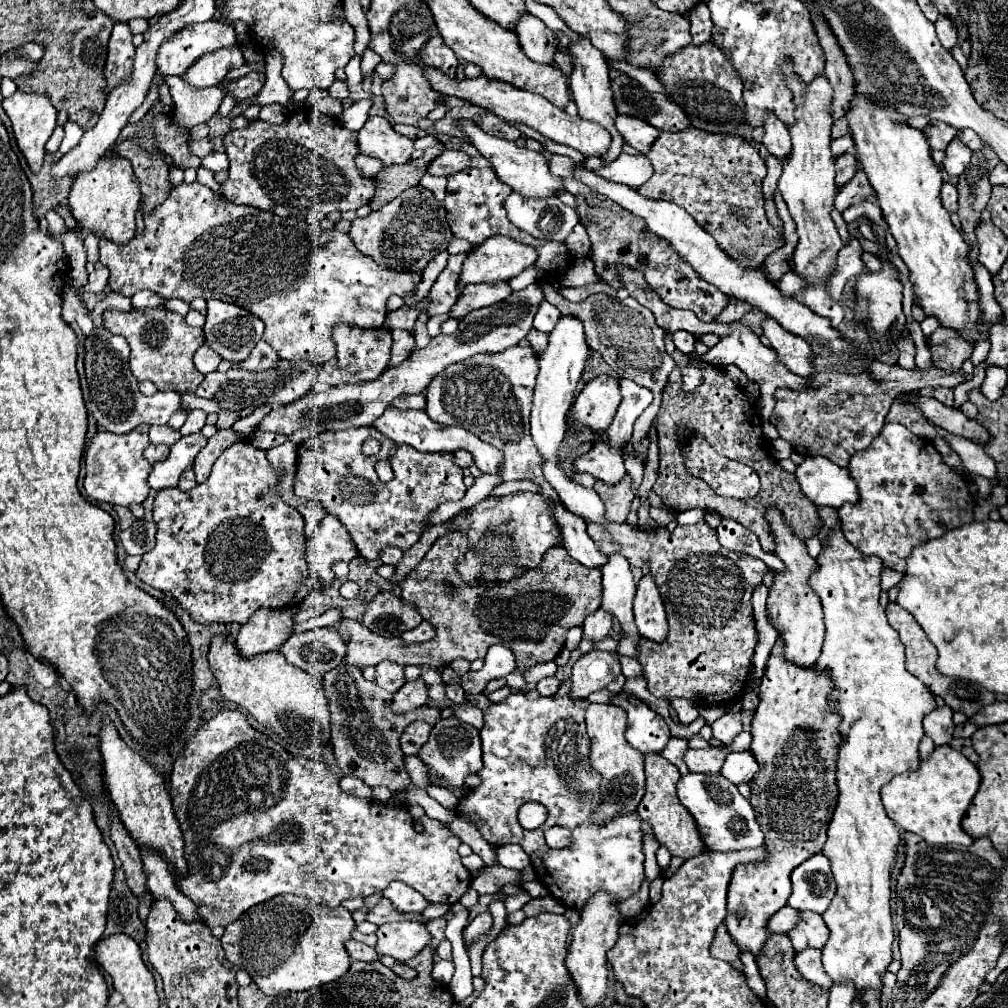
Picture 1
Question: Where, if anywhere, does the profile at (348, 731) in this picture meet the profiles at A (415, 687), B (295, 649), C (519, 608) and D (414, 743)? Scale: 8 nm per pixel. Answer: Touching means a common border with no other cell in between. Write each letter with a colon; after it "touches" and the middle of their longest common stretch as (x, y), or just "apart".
A: touches (395, 711)
B: touches (332, 668)
C: touches (351, 666)
D: touches (399, 741)

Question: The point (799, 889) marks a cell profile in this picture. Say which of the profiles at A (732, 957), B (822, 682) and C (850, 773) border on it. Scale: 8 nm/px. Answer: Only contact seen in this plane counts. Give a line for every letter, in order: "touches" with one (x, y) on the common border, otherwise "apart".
A: apart
B: touches (793, 869)
C: touches (833, 878)

